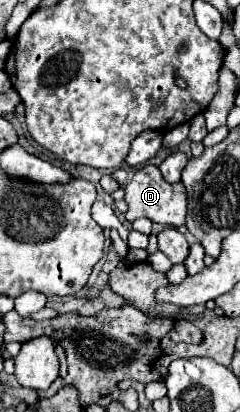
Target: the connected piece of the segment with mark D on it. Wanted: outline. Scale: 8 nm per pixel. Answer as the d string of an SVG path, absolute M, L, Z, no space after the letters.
M143 165L133 179L127 183L125 187L125 201L129 205L129 211L125 215L125 219L129 223L133 223L139 217L147 217L153 223L161 223L161 225L169 225L169 227L181 227L185 225L185 211L187 211L187 191L181 183L167 183L161 177L161 171L157 167L151 165Z

